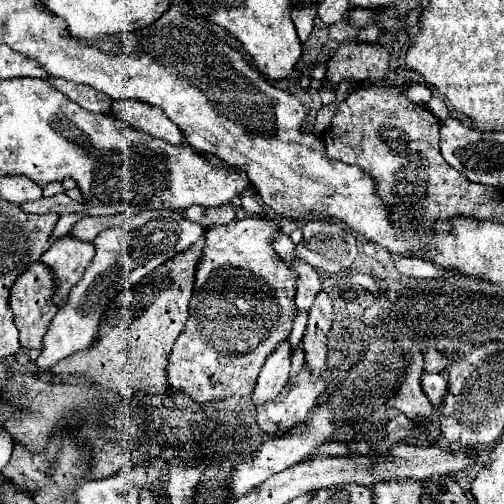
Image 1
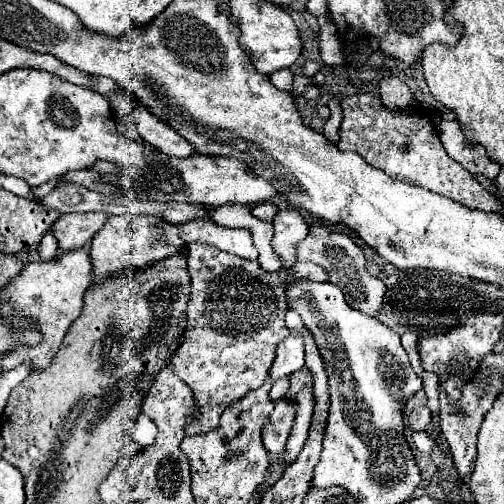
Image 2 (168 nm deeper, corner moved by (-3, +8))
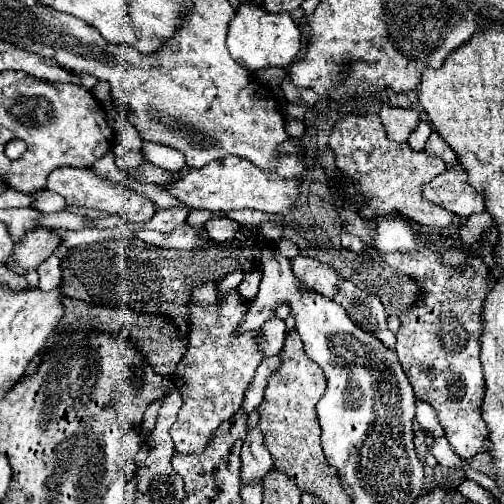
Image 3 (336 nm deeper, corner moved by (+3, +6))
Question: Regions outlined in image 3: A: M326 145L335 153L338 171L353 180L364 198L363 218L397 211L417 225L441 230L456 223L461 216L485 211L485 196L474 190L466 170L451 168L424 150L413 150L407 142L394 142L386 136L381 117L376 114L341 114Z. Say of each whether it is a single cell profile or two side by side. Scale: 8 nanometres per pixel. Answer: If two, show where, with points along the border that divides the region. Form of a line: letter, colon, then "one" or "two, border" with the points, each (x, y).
A: two, border (449, 167), (433, 177), (422, 188), (421, 194), (427, 200), (449, 209), (458, 217)

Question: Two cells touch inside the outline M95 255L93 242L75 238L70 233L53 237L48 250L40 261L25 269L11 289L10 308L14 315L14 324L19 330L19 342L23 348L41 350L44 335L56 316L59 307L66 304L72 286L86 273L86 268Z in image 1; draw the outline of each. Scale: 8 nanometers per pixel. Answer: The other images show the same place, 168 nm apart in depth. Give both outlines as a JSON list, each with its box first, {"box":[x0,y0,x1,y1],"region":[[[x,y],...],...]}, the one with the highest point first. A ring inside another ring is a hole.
[{"box":[40,233,94,307],"region":[[[70,233],[51,239],[40,261],[52,268],[53,276],[58,281],[55,297],[58,307],[66,304],[72,286],[82,279],[94,255],[93,242],[80,240]]]},{"box":[10,262,58,350],"region":[[[36,262],[25,269],[15,285],[11,289],[10,308],[14,315],[14,324],[19,330],[19,342],[23,348],[41,350],[44,335],[48,333],[48,327],[58,312],[58,304],[55,302],[58,281],[53,276],[52,268],[44,262]]]}]

